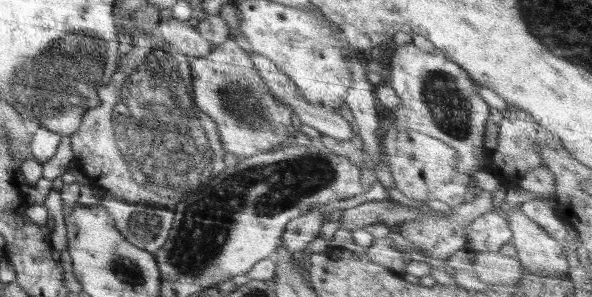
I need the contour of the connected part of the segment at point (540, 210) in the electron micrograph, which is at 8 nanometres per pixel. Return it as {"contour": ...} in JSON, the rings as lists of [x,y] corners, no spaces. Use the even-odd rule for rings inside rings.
{"contour":[[[532,199],[519,204],[519,209],[533,222],[536,222],[545,232],[548,232],[555,240],[561,242],[568,236],[564,221],[555,215],[555,210],[547,205],[545,200]]]}

